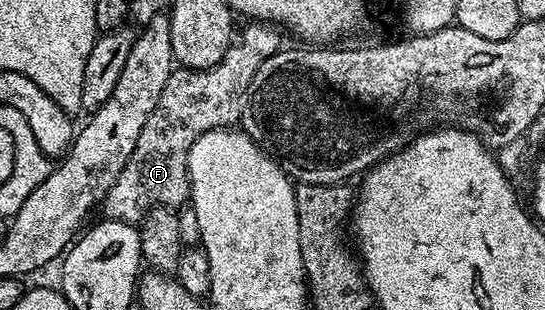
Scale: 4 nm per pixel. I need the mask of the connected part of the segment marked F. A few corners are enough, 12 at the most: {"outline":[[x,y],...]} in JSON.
{"outline":[[240,27],[223,60],[174,69],[106,219],[190,201],[191,144],[238,125],[282,31]]}

